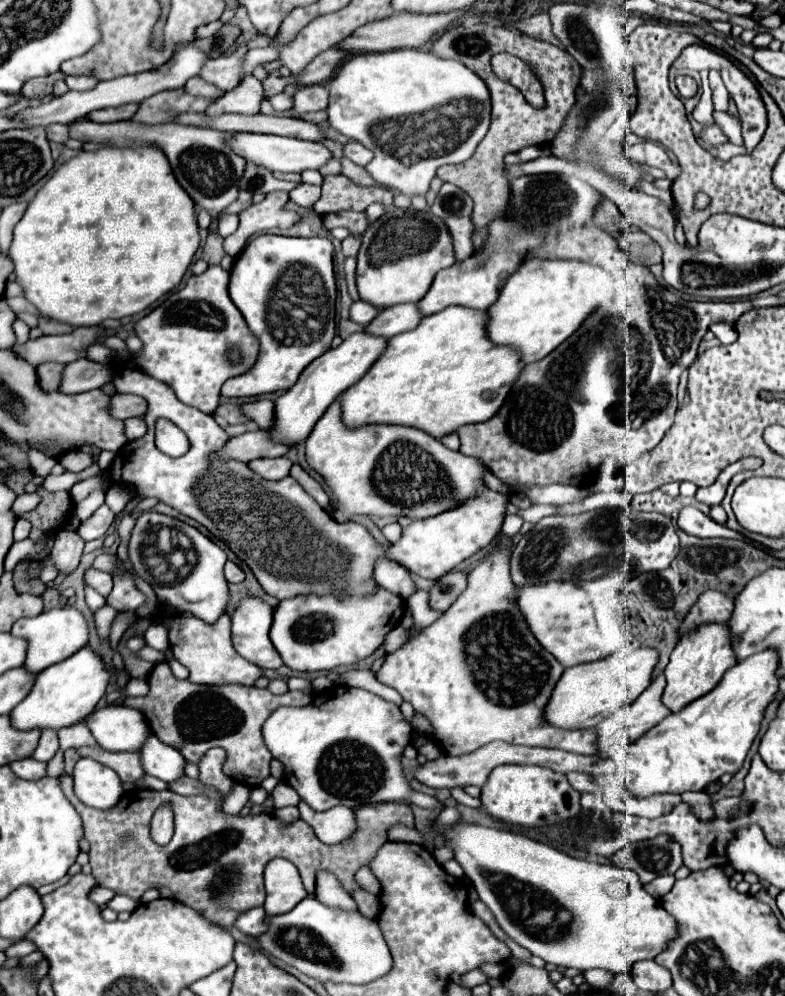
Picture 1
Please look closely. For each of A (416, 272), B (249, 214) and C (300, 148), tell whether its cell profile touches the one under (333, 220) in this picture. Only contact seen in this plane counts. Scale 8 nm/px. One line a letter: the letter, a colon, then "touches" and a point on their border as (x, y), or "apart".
A: touches (365, 230)
B: apart
C: apart

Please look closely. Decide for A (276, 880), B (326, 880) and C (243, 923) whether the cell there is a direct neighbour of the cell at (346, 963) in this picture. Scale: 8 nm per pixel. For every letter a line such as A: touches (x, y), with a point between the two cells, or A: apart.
A: touches (290, 909)
B: touches (333, 905)
C: touches (264, 929)

